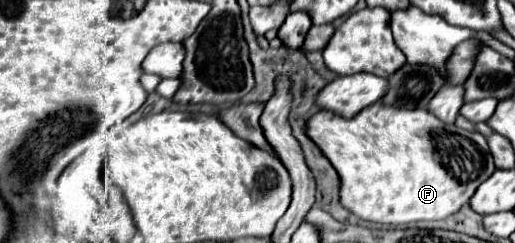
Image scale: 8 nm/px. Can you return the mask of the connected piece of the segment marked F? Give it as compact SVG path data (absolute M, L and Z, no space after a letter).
M375 102L349 120L321 110L307 122L307 136L335 166L341 178L341 204L375 224L443 220L465 206L479 184L495 172L483 134L443 124L423 108L401 110Z

